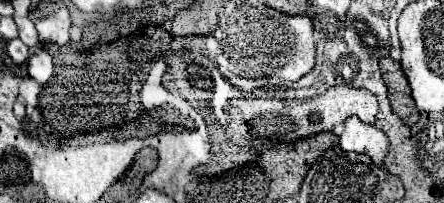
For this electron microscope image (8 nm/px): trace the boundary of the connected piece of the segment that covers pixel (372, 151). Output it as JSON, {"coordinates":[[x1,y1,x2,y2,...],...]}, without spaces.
{"coordinates":[[349,117,345,121,345,129,341,133,339,145,343,151,355,151,355,153,369,155,373,163,381,167,387,155,387,149,389,149,389,139,379,127,367,125,357,117]]}

